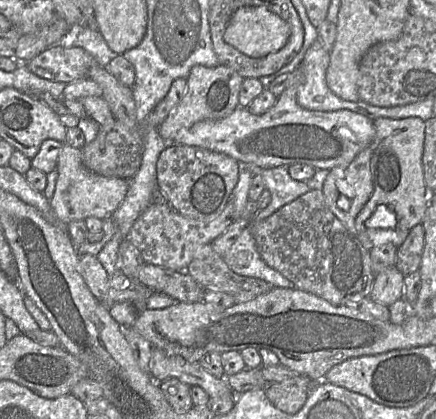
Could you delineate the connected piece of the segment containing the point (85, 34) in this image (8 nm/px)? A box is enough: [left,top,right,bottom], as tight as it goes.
[61,16,116,67]

